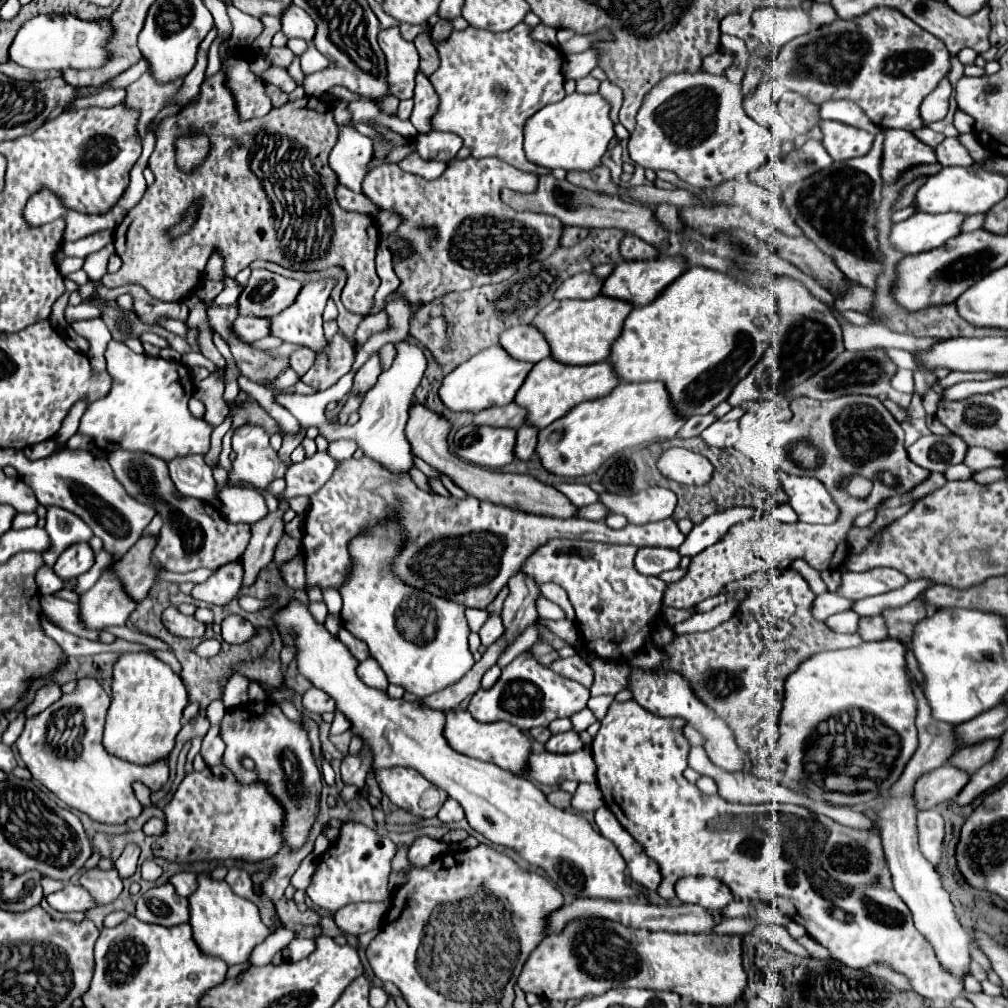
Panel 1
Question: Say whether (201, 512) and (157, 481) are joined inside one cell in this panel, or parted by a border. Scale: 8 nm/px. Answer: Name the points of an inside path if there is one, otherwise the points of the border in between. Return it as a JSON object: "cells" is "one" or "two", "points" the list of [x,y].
{"cells":"one","points":[[191,514]]}

